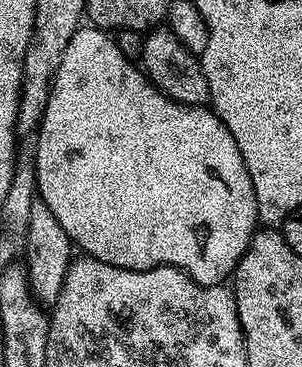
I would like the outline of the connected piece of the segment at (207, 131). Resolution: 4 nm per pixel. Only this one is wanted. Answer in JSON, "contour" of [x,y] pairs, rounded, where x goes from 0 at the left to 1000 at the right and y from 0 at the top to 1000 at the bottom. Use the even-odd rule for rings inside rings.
{"contour":[[[272,74],[248,95],[235,95],[235,117],[222,117],[222,139],[209,139],[209,172],[195,172],[195,193],[182,204],[175,234],[162,240],[162,278],[149,294],[149,311],[136,316],[123,362],[129,368],[123,422],[129,545],[156,553],[169,586],[195,597],[195,619],[209,619],[232,659],[272,692],[397,733],[510,733],[530,722],[563,722],[599,736],[662,777],[728,777],[768,757],[791,706],[818,684],[841,635],[858,621],[851,545],[831,477],[818,466],[818,444],[805,444],[805,422],[778,390],[778,368],[752,357],[752,346],[719,322],[702,294],[596,286],[586,275],[570,275],[556,259],[530,253],[510,237],[477,196],[430,158],[407,150],[407,139],[394,139],[384,109],[351,82]]]}

